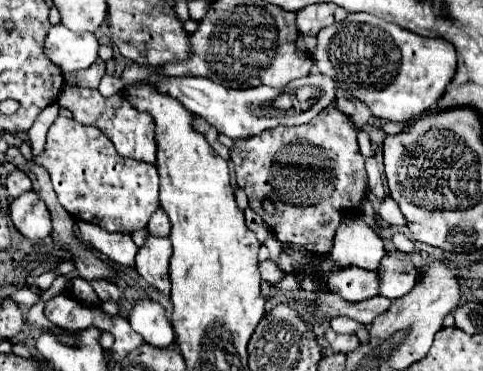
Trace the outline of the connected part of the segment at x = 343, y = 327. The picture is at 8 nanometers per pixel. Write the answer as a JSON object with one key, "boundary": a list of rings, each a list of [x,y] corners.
{"boundary":[[[333,317],[331,319],[331,329],[337,333],[355,333],[361,327],[361,323],[349,319],[349,317]]]}

